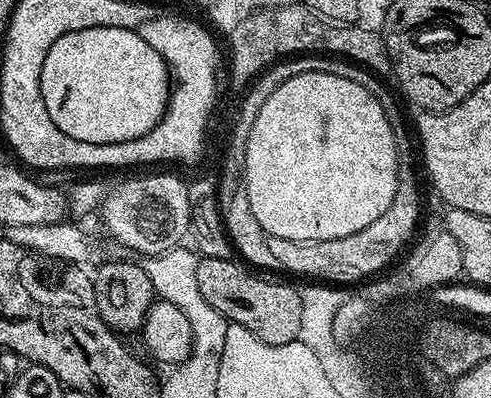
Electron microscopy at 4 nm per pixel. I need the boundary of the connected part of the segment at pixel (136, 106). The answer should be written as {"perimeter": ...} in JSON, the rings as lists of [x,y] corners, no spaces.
{"perimeter":[[[87,28],[70,34],[62,34],[62,38],[58,38],[58,42],[54,42],[54,46],[50,46],[50,50],[46,54],[46,62],[42,62],[41,86],[42,102],[46,102],[47,113],[50,114],[54,124],[58,126],[58,130],[62,130],[62,133],[76,138],[78,142],[114,144],[126,142],[128,139],[142,138],[148,131],[153,130],[156,123],[162,120],[164,112],[168,108],[170,69],[167,62],[162,58],[162,54],[158,54],[158,50],[154,50],[154,46],[142,42],[142,38],[133,29]]]}

